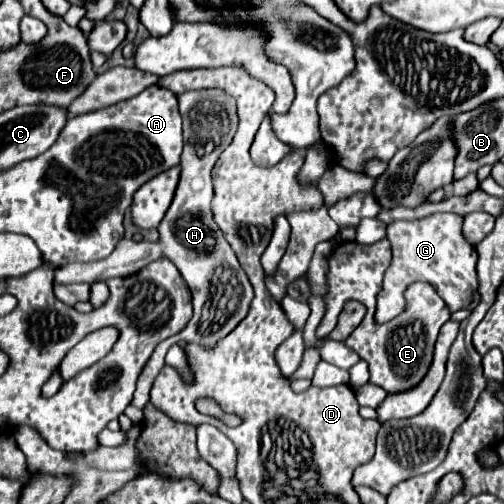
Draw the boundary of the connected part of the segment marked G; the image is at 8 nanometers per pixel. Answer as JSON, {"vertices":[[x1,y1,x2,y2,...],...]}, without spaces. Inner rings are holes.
{"vertices":[[444,212,420,220,402,220,388,226,388,236,394,250,394,260,384,276,384,286,378,296,376,322,386,324,394,320,406,306,404,292,414,282,428,282,442,296,450,312,460,308,476,308,480,302,476,278,476,250,462,236,462,216]]}

